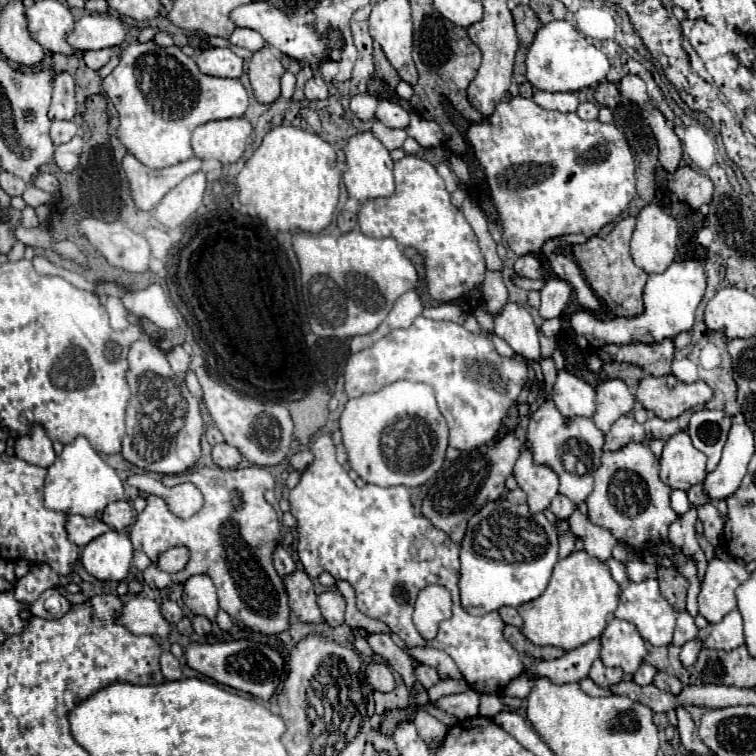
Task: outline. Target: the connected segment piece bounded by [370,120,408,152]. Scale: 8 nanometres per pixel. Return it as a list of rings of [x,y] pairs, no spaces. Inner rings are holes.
[[[374,120],[374,126],[370,128],[370,132],[372,132],[372,134],[386,146],[388,152],[392,152],[392,150],[396,150],[396,148],[402,148],[404,140],[408,138],[406,130],[394,130],[394,128],[388,128],[388,126],[384,126],[380,120]]]

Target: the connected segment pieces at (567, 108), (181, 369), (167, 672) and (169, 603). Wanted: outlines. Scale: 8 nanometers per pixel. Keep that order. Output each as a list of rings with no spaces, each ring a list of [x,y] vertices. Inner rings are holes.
[[[536,90],[532,100],[546,110],[558,110],[558,112],[576,112],[576,108],[580,104],[576,92],[542,92],[542,90]]]
[[[174,346],[174,348],[168,352],[168,362],[170,362],[172,370],[174,370],[178,376],[184,376],[184,374],[188,372],[190,354],[186,354],[182,346]]]
[[[162,652],[160,666],[162,666],[162,674],[164,674],[166,680],[180,680],[182,678],[180,664],[178,664],[178,660],[170,652]]]
[[[164,600],[164,602],[162,602],[162,616],[164,616],[168,622],[176,624],[176,622],[182,618],[182,610],[180,610],[180,606],[178,606],[174,600]]]

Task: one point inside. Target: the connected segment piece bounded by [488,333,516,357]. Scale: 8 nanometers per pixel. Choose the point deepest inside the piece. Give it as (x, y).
(502, 347)

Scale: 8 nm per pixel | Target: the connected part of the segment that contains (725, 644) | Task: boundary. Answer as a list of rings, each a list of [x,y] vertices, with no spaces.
[[[738,610],[726,614],[718,624],[708,624],[698,630],[698,636],[704,648],[712,650],[734,650],[744,644],[742,634],[742,616]]]

